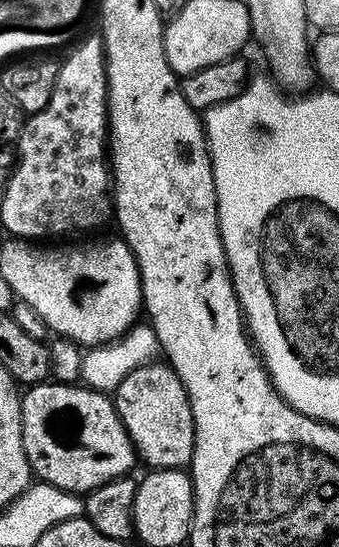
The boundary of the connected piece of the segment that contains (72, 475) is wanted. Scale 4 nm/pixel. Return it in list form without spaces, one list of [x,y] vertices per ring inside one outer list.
[[[78,383],[50,384],[35,384],[22,393],[24,451],[33,476],[77,495],[125,478],[136,462],[136,450],[113,400]]]

